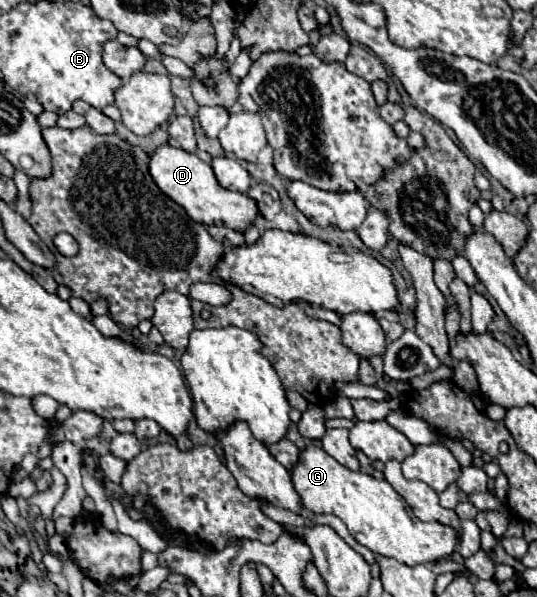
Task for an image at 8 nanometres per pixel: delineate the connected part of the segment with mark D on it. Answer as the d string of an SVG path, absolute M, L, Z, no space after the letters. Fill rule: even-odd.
M170 144L158 146L158 150L154 154L150 154L148 170L150 170L150 176L154 178L156 186L166 196L170 196L174 202L178 202L194 222L202 222L206 226L210 226L210 224L228 226L228 228L242 232L258 216L256 202L252 198L248 198L246 194L222 188L214 176L212 166L202 162L194 152L186 152L182 148L174 148Z

